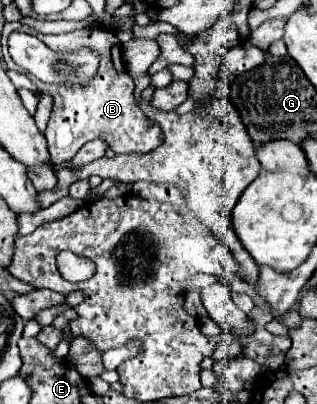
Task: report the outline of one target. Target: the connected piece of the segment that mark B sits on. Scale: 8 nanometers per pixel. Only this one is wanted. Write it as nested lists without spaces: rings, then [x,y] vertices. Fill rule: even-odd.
[[[102,27],[88,29],[90,49],[100,55],[98,75],[90,81],[88,87],[62,87],[50,85],[50,95],[54,97],[52,117],[46,127],[46,141],[56,165],[70,161],[76,151],[96,137],[102,137],[114,153],[150,153],[162,143],[160,125],[148,123],[148,117],[136,107],[134,99],[134,81],[126,71],[120,57],[120,41],[114,33],[104,31]],[[114,47],[114,51],[112,51]]]

